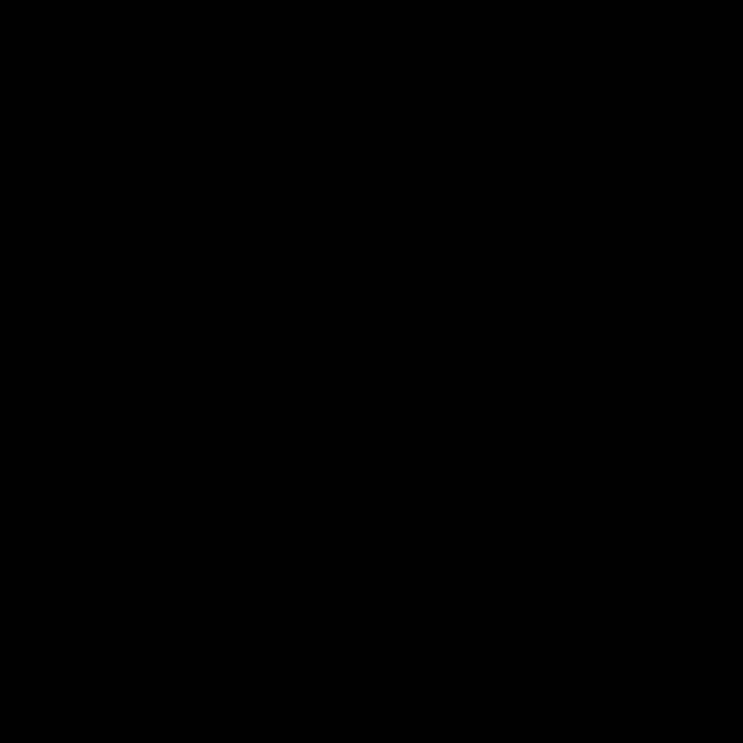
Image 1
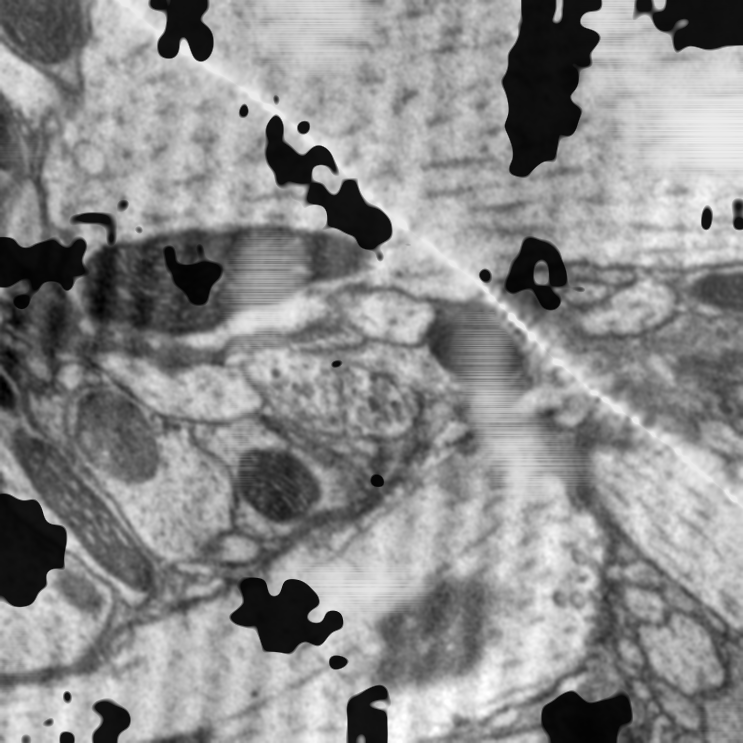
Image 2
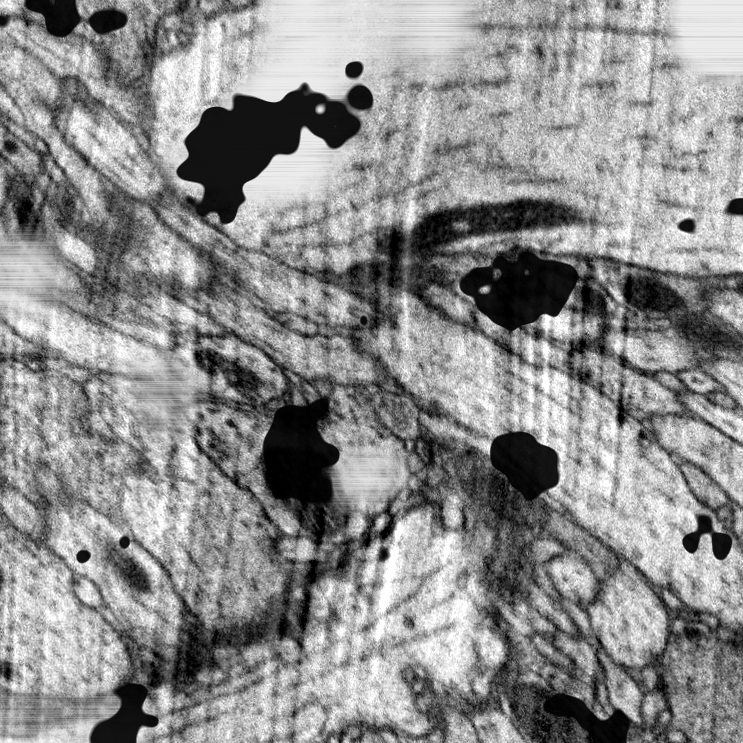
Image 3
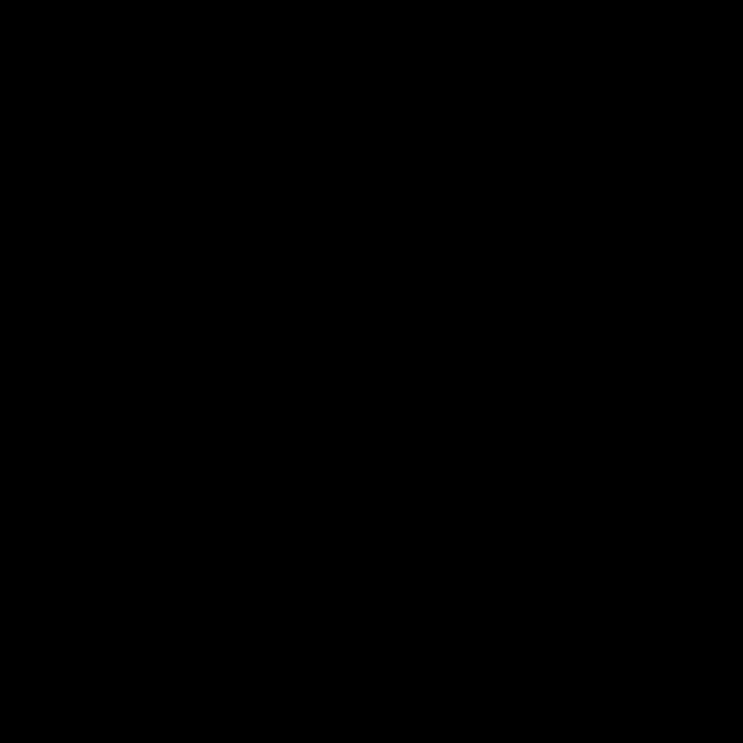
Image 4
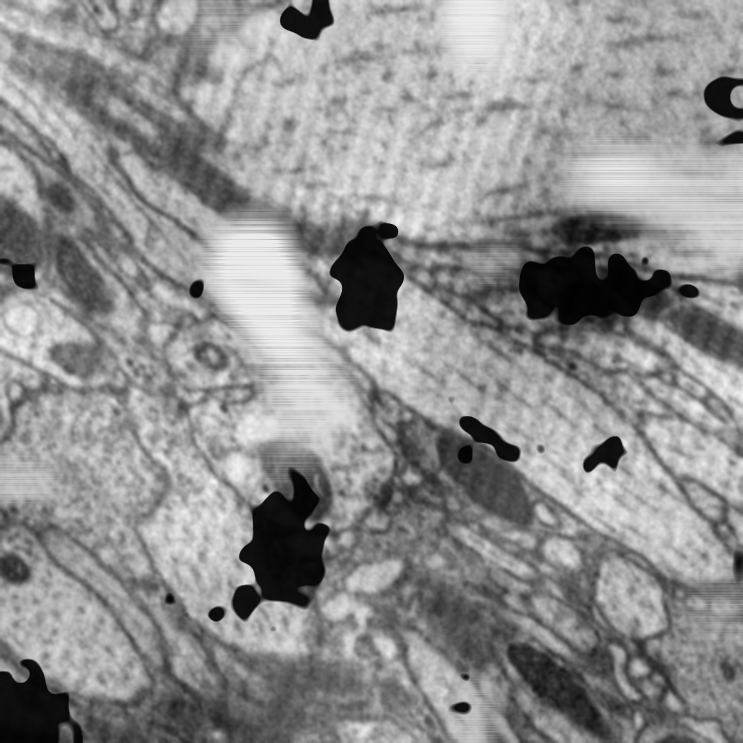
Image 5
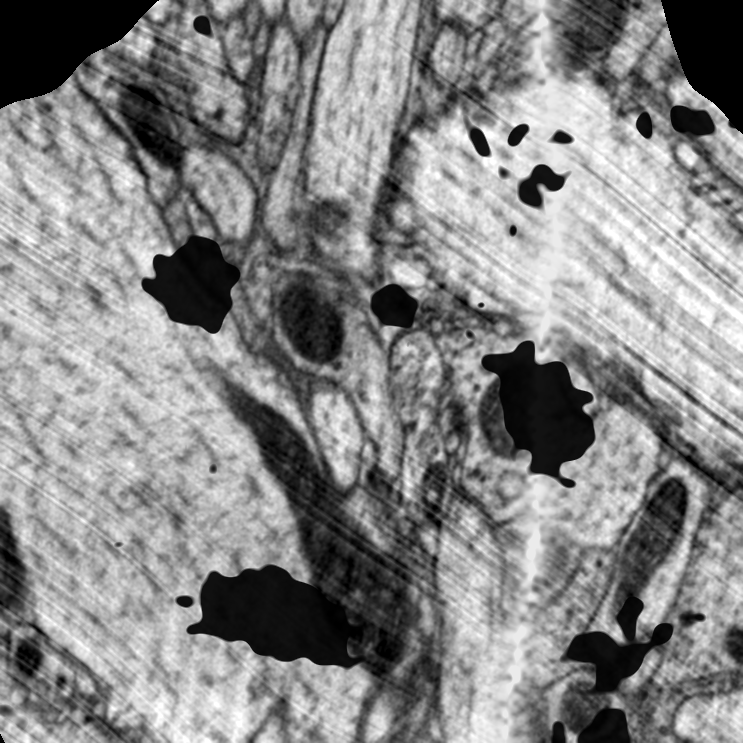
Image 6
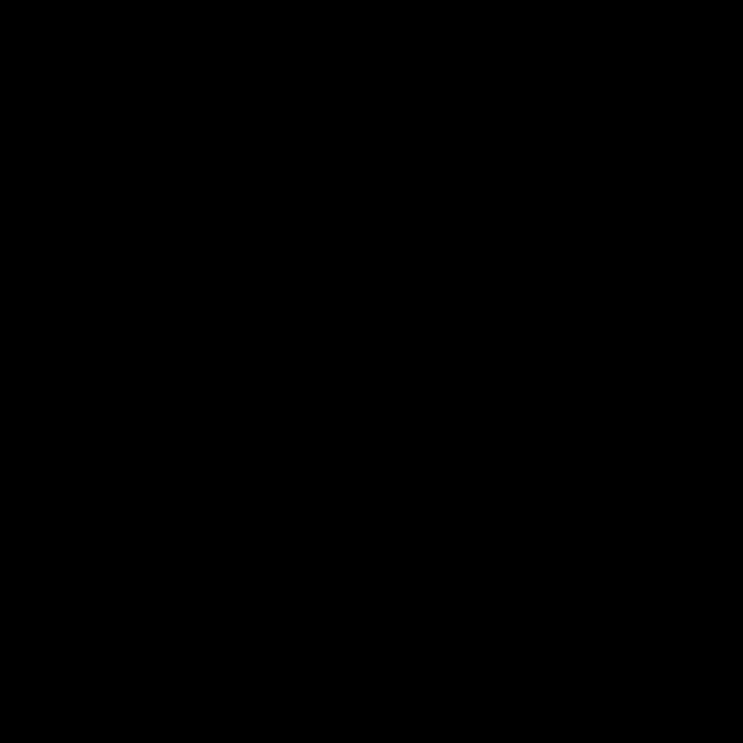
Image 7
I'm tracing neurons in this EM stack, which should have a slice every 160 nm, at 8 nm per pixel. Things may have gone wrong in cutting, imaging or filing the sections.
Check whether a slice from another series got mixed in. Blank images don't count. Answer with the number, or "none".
none

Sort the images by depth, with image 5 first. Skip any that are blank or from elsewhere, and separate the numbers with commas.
5, 3, 6, 2

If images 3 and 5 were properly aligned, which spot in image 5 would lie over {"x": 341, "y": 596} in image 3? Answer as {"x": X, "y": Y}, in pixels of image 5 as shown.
{"x": 334, "y": 590}

